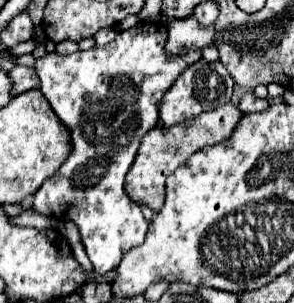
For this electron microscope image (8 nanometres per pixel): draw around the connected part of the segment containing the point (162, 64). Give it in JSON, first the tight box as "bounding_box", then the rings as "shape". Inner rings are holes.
{"bounding_box":[31,21,201,275],"shape":[[[141,21],[127,31],[119,31],[117,37],[103,47],[93,47],[89,51],[75,51],[71,55],[47,53],[45,57],[37,59],[33,65],[41,81],[39,85],[41,93],[51,103],[51,109],[55,111],[59,121],[71,133],[71,153],[65,159],[65,163],[59,167],[59,171],[51,177],[51,181],[43,183],[41,189],[35,193],[31,209],[41,215],[65,217],[73,221],[79,229],[81,243],[87,251],[87,257],[93,263],[93,271],[99,275],[105,275],[107,271],[115,269],[117,261],[121,261],[125,251],[145,241],[145,233],[149,225],[141,213],[141,207],[127,197],[123,189],[123,181],[137,155],[141,137],[149,129],[157,127],[159,123],[157,105],[161,101],[161,95],[165,95],[165,89],[173,85],[177,73],[181,73],[185,65],[201,59],[201,50],[189,50],[182,55],[167,55],[163,49],[165,37],[167,35],[163,35],[161,25]]]}

